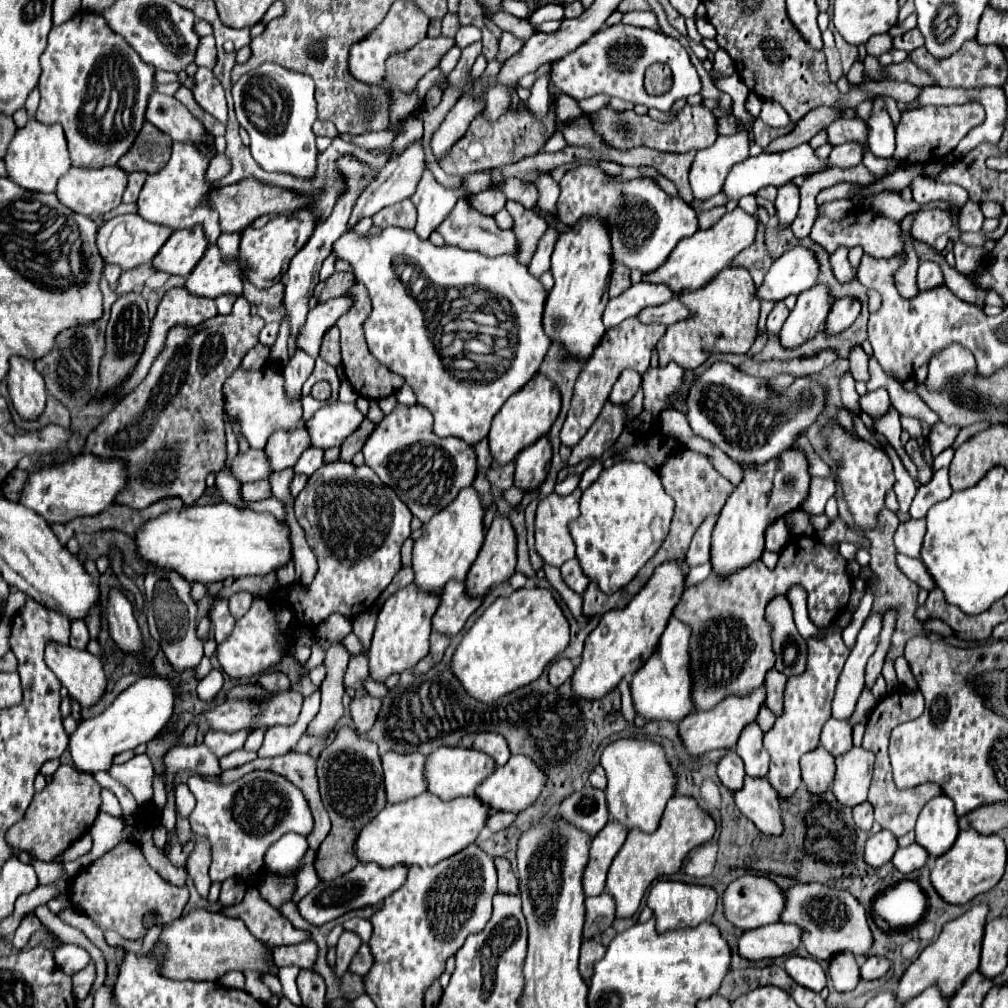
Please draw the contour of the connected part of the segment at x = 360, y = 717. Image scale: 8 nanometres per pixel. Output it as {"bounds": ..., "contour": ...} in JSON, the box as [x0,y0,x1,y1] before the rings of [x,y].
{"bounds":[350,694,380,732],"contour":[[[368,694],[354,696],[350,702],[350,714],[358,728],[358,732],[368,732],[374,726],[374,720],[378,716],[380,698],[372,698]]]}

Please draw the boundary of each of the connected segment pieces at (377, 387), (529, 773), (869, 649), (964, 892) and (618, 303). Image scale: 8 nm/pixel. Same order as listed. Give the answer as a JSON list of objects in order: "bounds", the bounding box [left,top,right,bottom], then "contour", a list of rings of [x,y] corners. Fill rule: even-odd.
[{"bounds":[336,282,404,400],"contour":[[[354,282],[354,286],[348,290],[348,296],[352,298],[352,306],[336,322],[336,326],[340,328],[340,346],[342,346],[344,374],[346,374],[348,382],[352,384],[354,392],[358,396],[366,398],[366,400],[380,400],[380,398],[386,398],[390,394],[396,394],[404,386],[402,376],[390,372],[386,366],[382,366],[378,360],[374,360],[374,356],[370,356],[370,352],[366,348],[366,340],[362,338],[362,324],[364,324],[366,316],[370,314],[370,298],[368,298],[368,292],[366,292],[366,288],[360,282]]]},{"bounds":[474,756,546,814],"contour":[[[512,756],[506,766],[496,768],[492,772],[492,776],[488,776],[476,788],[474,796],[478,796],[478,800],[484,802],[488,808],[494,808],[498,812],[514,812],[514,814],[518,814],[524,808],[528,808],[528,806],[534,804],[534,800],[542,792],[544,780],[546,780],[546,776],[542,776],[540,768],[532,760],[526,760],[526,756]]]},{"bounds":[832,616,882,720],"contour":[[[868,616],[838,678],[836,696],[832,700],[832,716],[836,720],[848,720],[856,708],[858,696],[864,690],[862,672],[866,668],[868,658],[874,654],[880,630],[882,630],[882,616]]]},{"bounds":[930,832,1006,904],"contour":[[[960,832],[954,846],[932,862],[930,882],[944,902],[966,904],[974,896],[994,888],[1004,874],[1004,866],[1006,866],[1006,846],[998,834],[978,836],[978,832]]]},{"bounds":[604,282,674,330],"contour":[[[638,282],[632,284],[626,292],[622,292],[620,296],[612,298],[604,310],[604,326],[606,330],[614,328],[616,324],[636,316],[643,308],[648,306],[658,306],[664,302],[668,302],[674,294],[662,284],[646,284],[646,282]]]}]

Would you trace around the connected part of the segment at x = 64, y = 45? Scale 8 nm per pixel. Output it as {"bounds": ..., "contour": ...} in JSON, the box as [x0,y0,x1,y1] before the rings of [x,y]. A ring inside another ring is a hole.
{"bounds":[34,10,154,166],"contour":[[[80,10],[48,34],[38,82],[40,106],[34,118],[64,128],[72,166],[114,166],[128,152],[144,124],[146,100],[152,88],[154,68],[142,62],[122,36],[110,32],[100,14]]]}

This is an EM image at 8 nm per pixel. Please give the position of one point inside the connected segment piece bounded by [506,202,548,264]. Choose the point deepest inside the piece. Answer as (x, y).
(528, 226)

